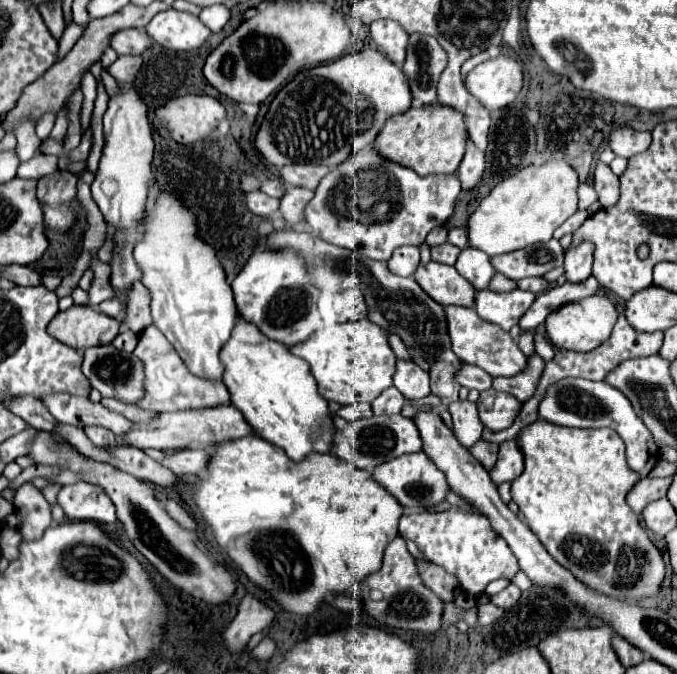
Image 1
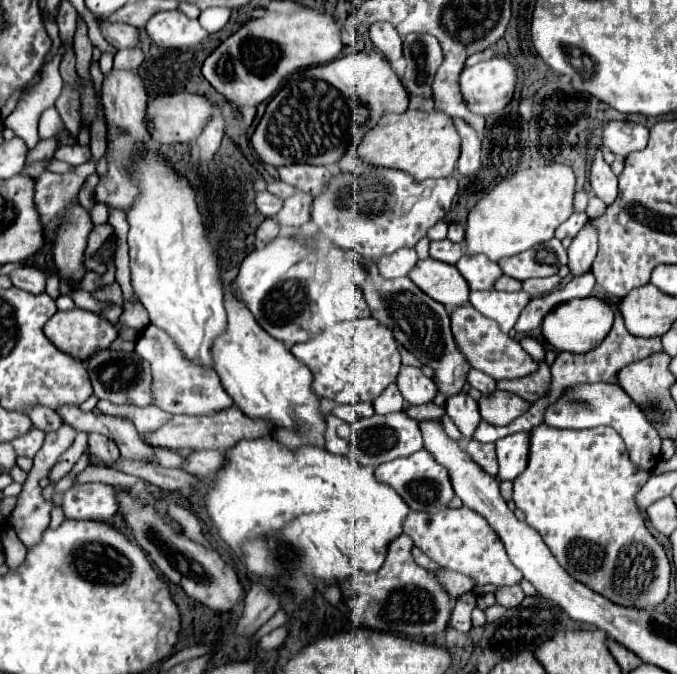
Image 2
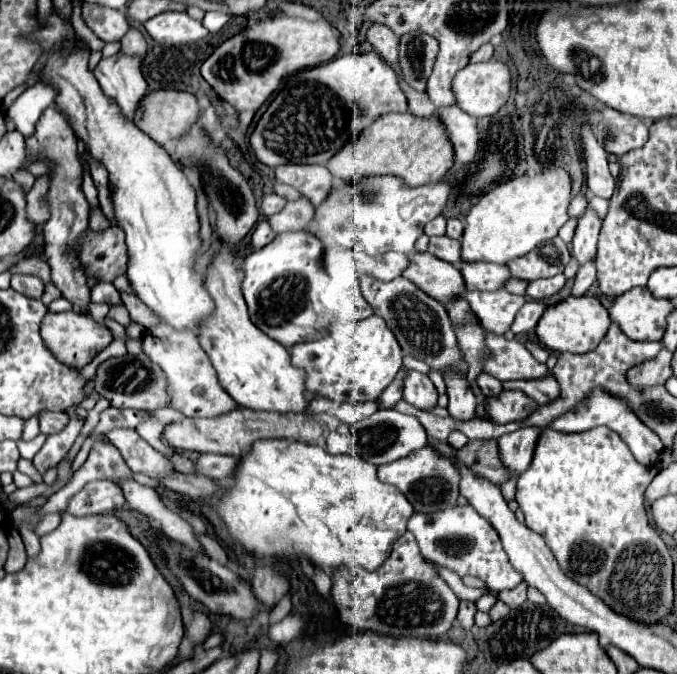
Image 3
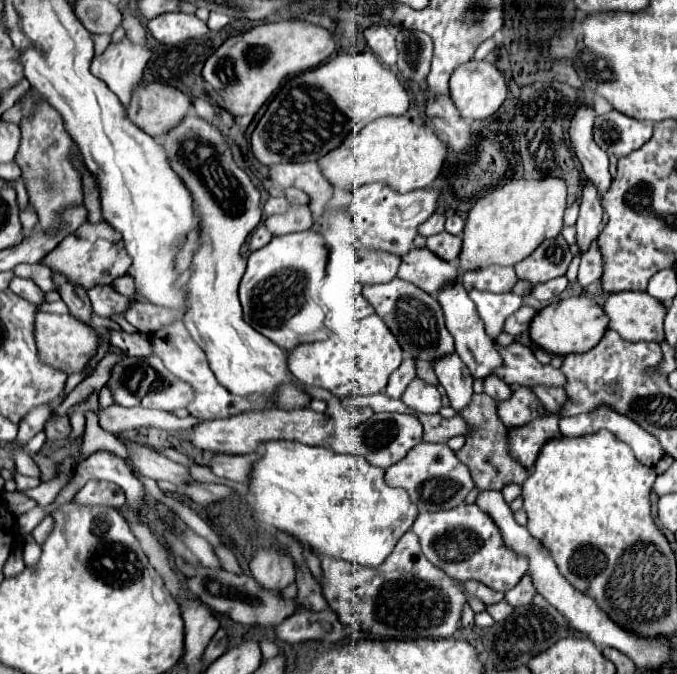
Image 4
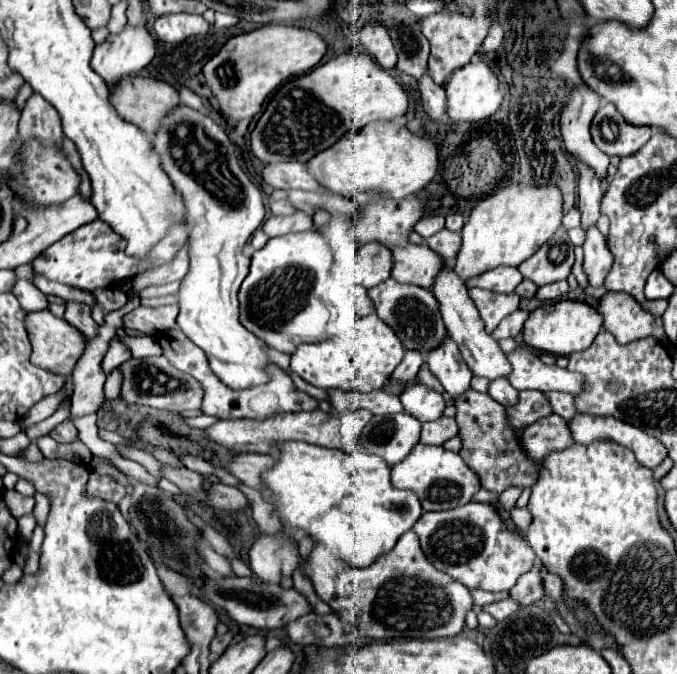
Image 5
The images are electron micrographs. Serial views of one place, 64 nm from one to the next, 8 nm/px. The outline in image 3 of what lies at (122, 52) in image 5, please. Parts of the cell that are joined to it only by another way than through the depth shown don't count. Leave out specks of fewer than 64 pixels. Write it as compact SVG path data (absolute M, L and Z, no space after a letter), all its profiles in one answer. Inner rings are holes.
M114 54L112 58L102 60L94 70L102 92L118 104L122 116L128 120L134 120L134 114L148 92L140 62L142 58L136 56Z

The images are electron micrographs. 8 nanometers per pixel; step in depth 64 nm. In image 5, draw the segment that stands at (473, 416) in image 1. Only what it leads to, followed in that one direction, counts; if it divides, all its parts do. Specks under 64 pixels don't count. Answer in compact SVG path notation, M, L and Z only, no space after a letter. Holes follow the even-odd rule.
M448 338L448 346L440 346L440 350L432 350L432 354L426 356L426 362L432 374L440 380L440 384L454 402L470 390L472 372L468 370L468 366L464 366L460 352L456 350L456 344L450 338Z

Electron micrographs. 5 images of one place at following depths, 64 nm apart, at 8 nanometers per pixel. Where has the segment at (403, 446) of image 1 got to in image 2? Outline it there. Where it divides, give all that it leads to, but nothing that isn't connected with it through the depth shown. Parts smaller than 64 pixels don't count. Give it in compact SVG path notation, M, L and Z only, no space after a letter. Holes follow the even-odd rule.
M404 412L400 414L374 414L370 418L362 418L350 426L350 434L342 434L340 426L346 422L336 416L326 416L328 430L326 430L326 450L332 454L340 454L346 458L352 458L364 466L380 466L384 462L390 462L400 456L414 454L422 450L422 434L418 428L418 422L408 418Z

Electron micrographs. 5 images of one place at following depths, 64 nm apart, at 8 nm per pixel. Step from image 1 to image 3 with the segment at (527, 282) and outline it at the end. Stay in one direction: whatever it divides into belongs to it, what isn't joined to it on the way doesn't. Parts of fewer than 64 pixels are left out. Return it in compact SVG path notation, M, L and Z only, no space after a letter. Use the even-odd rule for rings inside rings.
M558 274L558 276L552 276L552 278L542 278L542 280L532 280L532 282L528 282L526 296L532 298L532 300L550 298L564 286L564 282L566 282L564 274Z

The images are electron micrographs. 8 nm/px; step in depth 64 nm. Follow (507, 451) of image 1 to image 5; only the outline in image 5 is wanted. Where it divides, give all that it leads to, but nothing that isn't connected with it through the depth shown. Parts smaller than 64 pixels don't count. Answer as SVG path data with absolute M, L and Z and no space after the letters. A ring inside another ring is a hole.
M556 414L540 418L532 426L520 430L518 440L522 452L530 460L540 460L544 458L544 454L548 454L548 450L556 450L572 444L572 436L568 434L566 420Z

